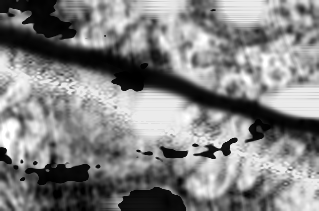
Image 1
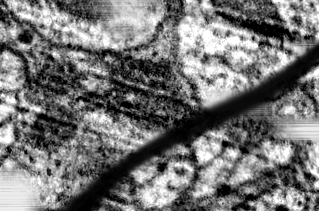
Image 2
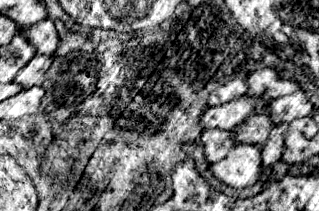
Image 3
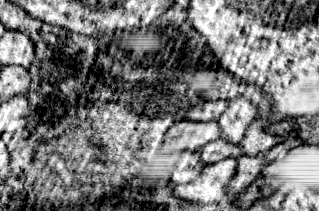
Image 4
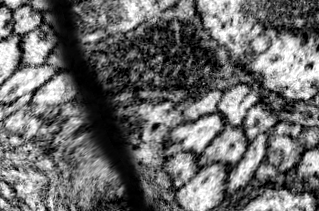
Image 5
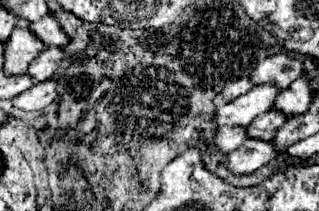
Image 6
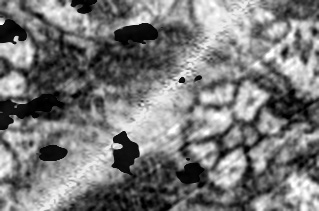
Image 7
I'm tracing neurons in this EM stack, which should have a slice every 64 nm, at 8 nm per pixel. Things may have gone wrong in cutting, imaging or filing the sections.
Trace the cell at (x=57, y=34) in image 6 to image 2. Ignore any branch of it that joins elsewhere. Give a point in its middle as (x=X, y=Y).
(x=8, y=73)

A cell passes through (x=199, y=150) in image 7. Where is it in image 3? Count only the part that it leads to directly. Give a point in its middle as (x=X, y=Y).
(x=216, y=144)

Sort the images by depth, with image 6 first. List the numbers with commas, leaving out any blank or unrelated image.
6, 3, 5, 7, 4, 1, 2

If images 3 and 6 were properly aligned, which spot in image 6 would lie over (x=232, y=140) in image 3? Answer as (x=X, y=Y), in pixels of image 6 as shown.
(x=231, y=141)

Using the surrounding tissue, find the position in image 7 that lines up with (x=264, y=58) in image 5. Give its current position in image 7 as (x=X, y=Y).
(x=289, y=39)

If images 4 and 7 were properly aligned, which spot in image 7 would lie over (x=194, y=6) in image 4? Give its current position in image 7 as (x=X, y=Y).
(x=186, y=12)

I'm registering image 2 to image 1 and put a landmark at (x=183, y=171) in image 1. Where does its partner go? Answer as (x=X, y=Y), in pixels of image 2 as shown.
(x=151, y=174)

